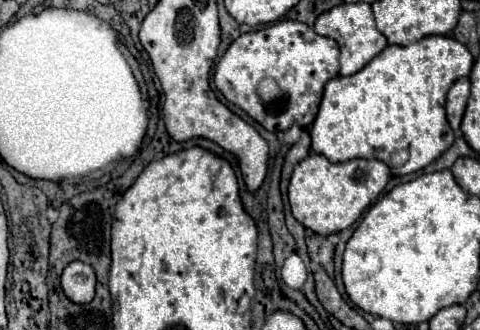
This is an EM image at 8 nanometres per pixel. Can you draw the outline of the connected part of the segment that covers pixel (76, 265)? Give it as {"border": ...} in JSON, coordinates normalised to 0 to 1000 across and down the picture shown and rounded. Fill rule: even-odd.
{"border":[[[144,794],[127,830],[127,873],[156,921],[181,921],[198,897],[198,824],[177,794]]]}

